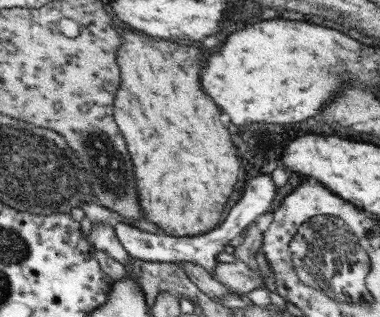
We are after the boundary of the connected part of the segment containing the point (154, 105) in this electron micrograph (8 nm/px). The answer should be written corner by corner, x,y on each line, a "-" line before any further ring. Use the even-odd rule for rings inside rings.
122,24
118,29
122,37
117,51
121,83
114,99
114,120
133,159
141,213
170,236
209,233
219,225
227,199
239,192
239,159
229,131
219,119
221,113
201,91
199,69
207,58
195,47
139,34

